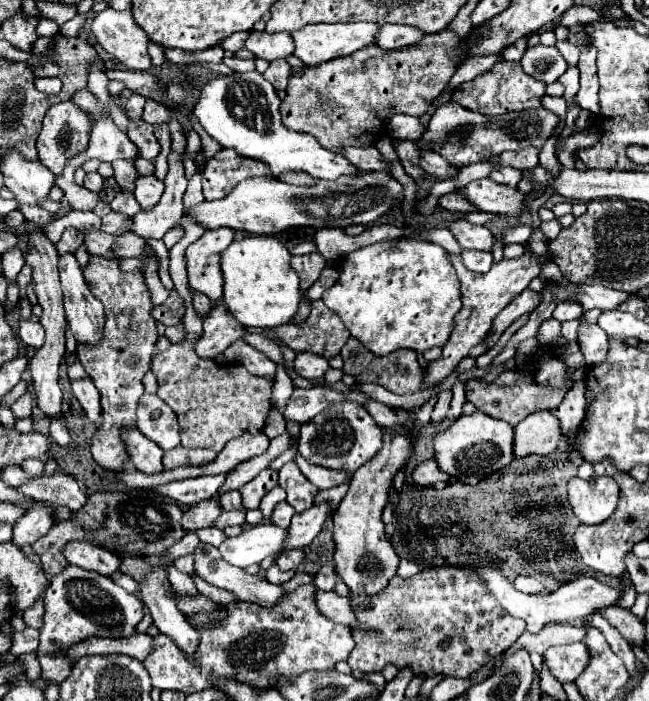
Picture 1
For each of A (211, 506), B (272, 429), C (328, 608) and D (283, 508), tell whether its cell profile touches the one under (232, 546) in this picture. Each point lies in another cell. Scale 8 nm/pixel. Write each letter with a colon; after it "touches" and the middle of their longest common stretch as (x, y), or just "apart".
A: apart
B: apart
C: apart
D: touches (278, 526)

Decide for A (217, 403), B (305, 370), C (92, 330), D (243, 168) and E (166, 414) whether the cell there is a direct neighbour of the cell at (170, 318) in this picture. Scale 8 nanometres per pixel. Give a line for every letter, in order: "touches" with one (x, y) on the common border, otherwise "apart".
A: touches (183, 301)
B: apart
C: apart
D: apart
E: apart

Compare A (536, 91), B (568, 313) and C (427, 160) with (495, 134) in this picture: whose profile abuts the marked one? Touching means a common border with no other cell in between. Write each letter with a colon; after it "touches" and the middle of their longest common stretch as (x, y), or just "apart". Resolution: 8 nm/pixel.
A: touches (496, 115)
B: apart
C: touches (446, 159)

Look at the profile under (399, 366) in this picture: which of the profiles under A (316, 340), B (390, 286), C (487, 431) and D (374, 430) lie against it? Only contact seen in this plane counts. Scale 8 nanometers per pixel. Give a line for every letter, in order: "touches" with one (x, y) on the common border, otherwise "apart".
A: touches (344, 345)
B: touches (380, 355)
C: apart
D: apart

